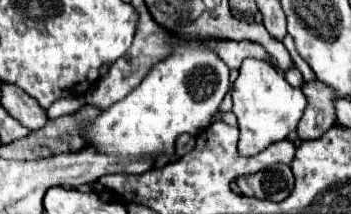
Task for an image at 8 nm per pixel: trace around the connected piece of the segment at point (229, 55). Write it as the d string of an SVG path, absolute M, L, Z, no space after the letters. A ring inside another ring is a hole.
M206 40L206 44L216 54L220 54L220 58L226 62L226 66L230 70L238 70L244 58L258 58L258 60L266 60L272 66L276 66L276 60L260 44L256 44L256 42L246 42L246 40L244 42L234 42L234 40L228 40L228 42Z

